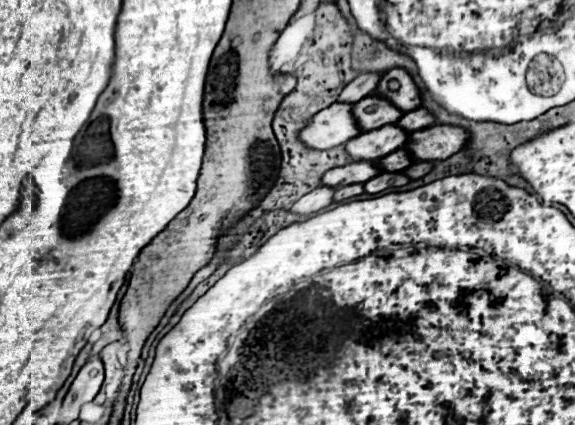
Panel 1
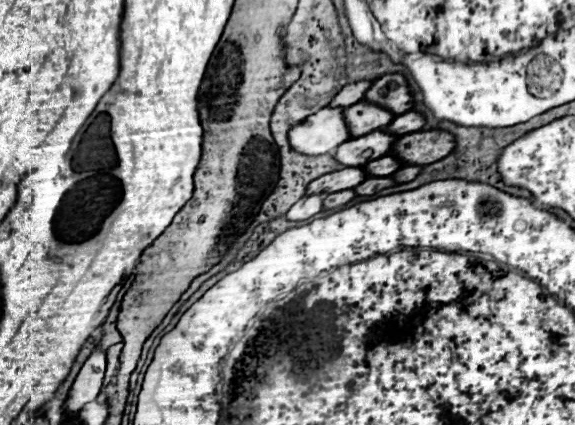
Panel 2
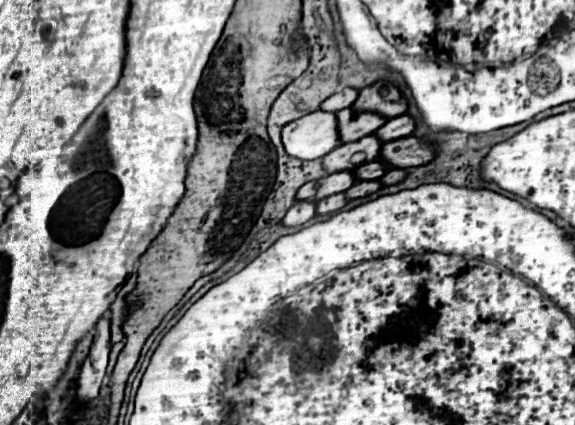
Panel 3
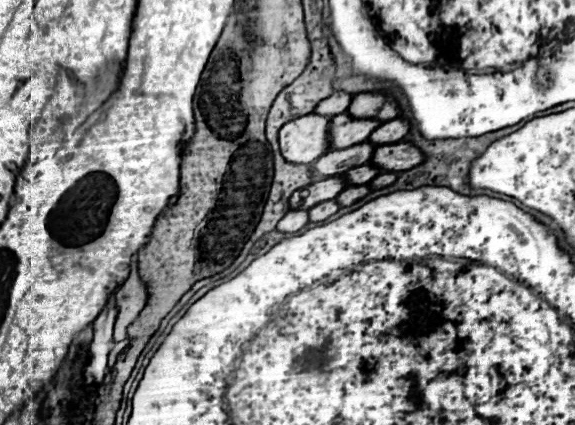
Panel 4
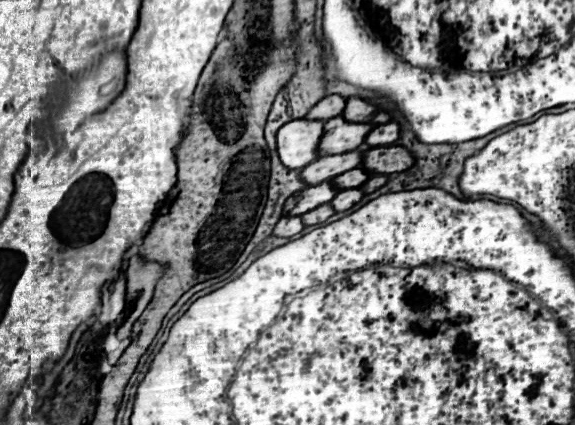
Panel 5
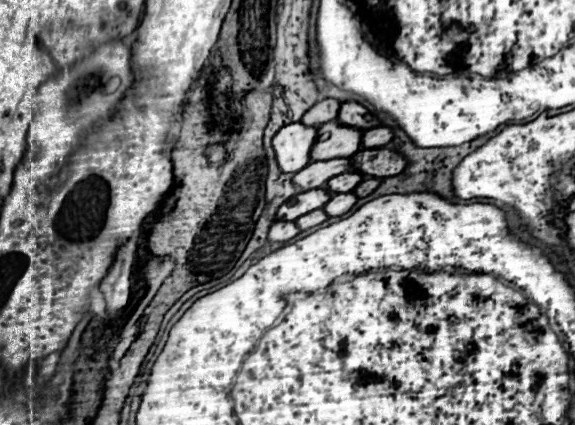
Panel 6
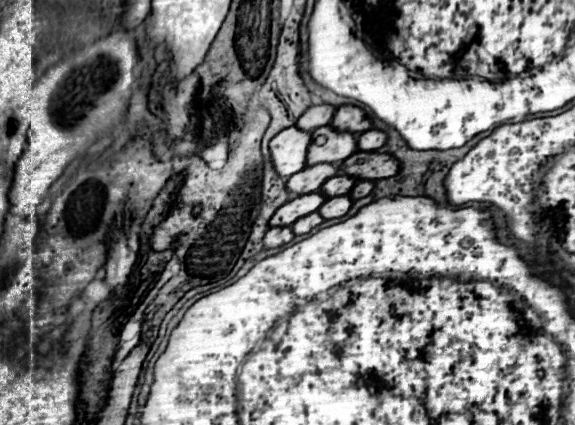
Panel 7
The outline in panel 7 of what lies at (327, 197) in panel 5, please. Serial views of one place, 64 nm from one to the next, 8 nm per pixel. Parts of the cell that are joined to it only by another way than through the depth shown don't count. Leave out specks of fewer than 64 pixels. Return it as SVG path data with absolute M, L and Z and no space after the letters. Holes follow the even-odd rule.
M308 194L308 196L298 196L296 200L290 200L290 202L286 202L284 206L280 206L280 210L270 218L270 222L268 222L268 226L270 228L274 228L274 226L290 226L290 224L294 224L298 218L302 218L302 216L308 216L308 214L312 214L312 212L316 212L322 204L324 204L324 200L326 200L326 196L322 196L322 194Z

